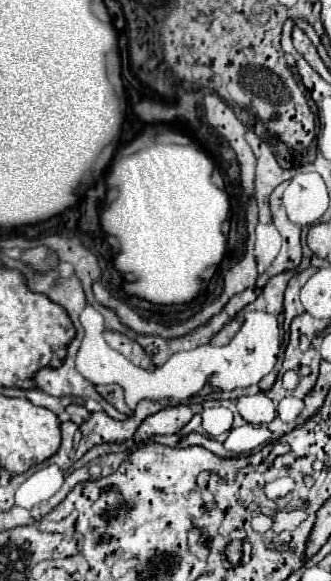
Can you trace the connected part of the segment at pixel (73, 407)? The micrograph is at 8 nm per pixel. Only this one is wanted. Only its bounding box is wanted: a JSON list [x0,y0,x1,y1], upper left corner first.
[66,404,90,424]

